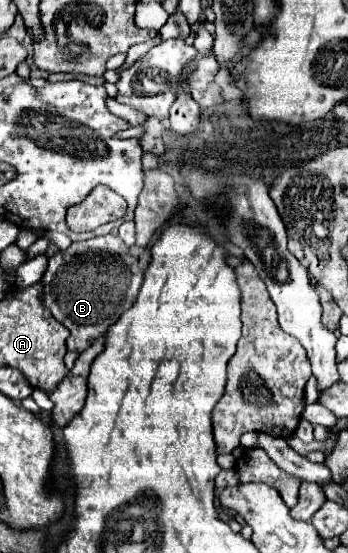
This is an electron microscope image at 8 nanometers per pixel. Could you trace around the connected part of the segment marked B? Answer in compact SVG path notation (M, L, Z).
M116 234L96 236L84 242L74 242L70 248L54 254L50 258L48 270L42 276L42 284L44 284L42 300L44 300L44 306L50 308L52 316L70 330L70 338L66 340L68 350L80 354L82 350L86 350L86 346L92 344L92 340L104 336L108 326L112 326L120 318L120 314L134 304L136 294L142 286L142 278L144 278L144 272L138 264L138 258Z

